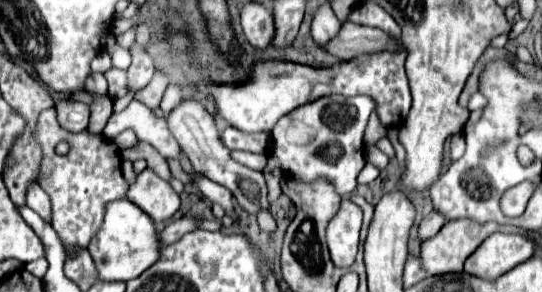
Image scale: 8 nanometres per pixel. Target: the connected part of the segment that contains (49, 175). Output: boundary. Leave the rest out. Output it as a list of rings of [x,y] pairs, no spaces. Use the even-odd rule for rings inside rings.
[[[46,109],[40,115],[36,137],[44,151],[42,161],[42,189],[50,195],[52,201],[52,227],[62,239],[66,249],[72,247],[88,247],[90,239],[102,225],[102,215],[106,203],[114,199],[124,199],[128,191],[128,183],[122,177],[120,151],[106,141],[104,137],[92,137],[86,131],[70,133],[62,129],[56,121],[56,111]],[[60,141],[70,143],[70,151],[66,155],[58,155],[54,149]]]

